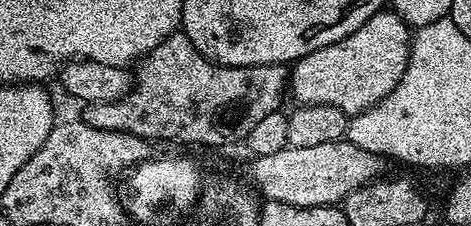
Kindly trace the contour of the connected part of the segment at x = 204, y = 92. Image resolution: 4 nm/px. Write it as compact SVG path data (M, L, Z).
M175 33L160 41L156 49L142 56L137 67L138 72L135 70L132 75L130 92L115 103L100 101L85 104L80 112L82 122L96 129L127 131L147 141L179 139L182 143L203 143L206 147L222 147L226 139L245 140L246 135L252 133L253 127L266 114L283 106L282 98L287 98L288 95L288 71L283 64L225 67L200 54L185 33Z

